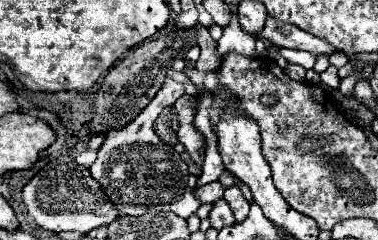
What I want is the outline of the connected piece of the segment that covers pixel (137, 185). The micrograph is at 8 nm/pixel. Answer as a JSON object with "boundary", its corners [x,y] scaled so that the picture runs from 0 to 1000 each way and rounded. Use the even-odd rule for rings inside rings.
{"boundary":[[[437,329],[421,388],[405,421],[357,488],[341,521],[315,546],[288,546],[278,596],[262,621],[257,671],[235,696],[241,729],[257,738],[272,796],[294,829],[294,846],[331,896],[378,896],[378,888],[421,888],[452,879],[484,913],[505,904],[526,871],[526,838],[511,813],[511,788],[495,771],[495,688],[474,638],[452,604],[437,604],[410,546],[399,538],[410,496],[442,438],[463,438],[463,421],[489,396],[489,363],[468,338]]]}

